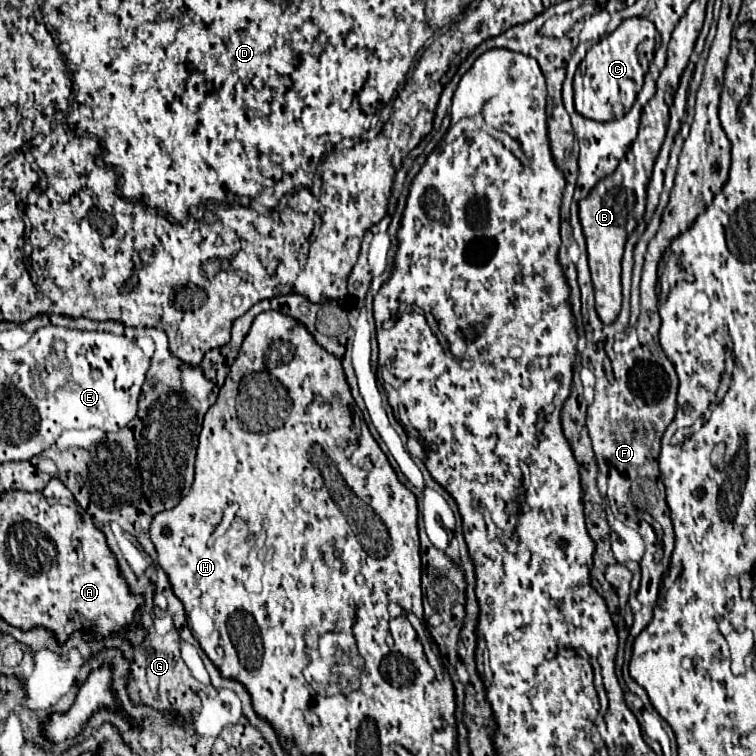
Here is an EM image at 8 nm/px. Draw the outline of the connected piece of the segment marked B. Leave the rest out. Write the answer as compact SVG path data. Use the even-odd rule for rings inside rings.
M654 96L643 108L637 141L633 142L626 158L620 161L617 171L601 179L601 183L597 183L597 187L593 187L593 191L579 203L579 219L587 239L588 265L593 277L594 295L597 301L595 309L603 323L613 323L621 311L623 247L645 213L647 183L651 179L653 163L657 159L661 143L664 142L668 122L669 106L665 101ZM623 189L625 189L625 197L623 197Z

